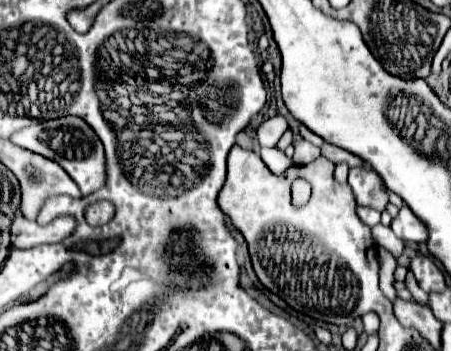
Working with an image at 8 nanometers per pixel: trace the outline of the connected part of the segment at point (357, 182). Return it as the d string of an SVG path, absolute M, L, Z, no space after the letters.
M354 167L348 175L348 185L354 191L356 203L384 211L388 205L388 189L380 175L370 167Z

